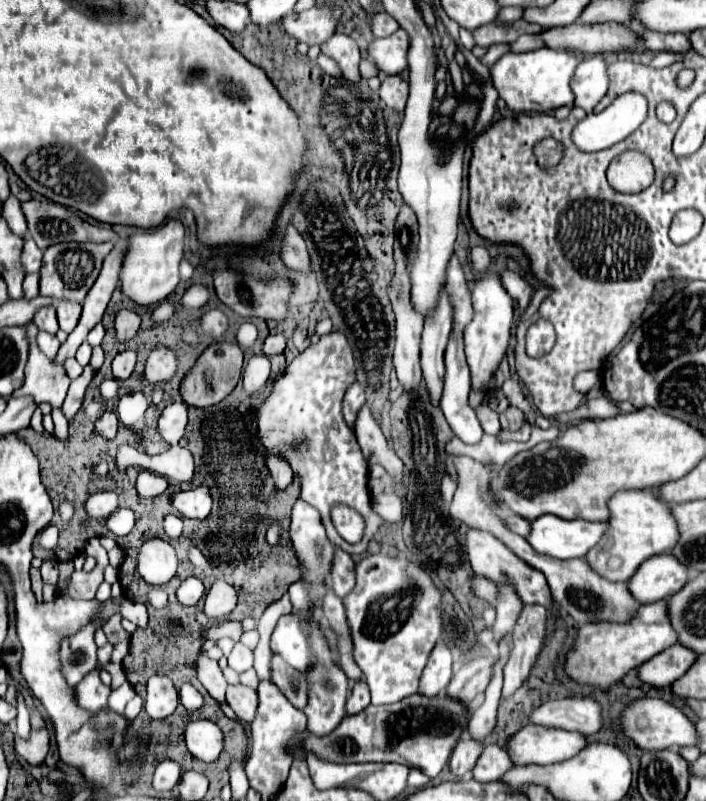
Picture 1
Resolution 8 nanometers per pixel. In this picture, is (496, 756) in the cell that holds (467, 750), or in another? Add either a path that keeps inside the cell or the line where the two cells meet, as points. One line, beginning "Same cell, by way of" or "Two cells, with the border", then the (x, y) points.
Two cells, with the border (470, 777), (471, 774), (473, 774), (473, 770), (475, 770), (476, 763), (478, 762), (480, 755), (482, 755), (482, 751), (484, 750), (485, 744)

